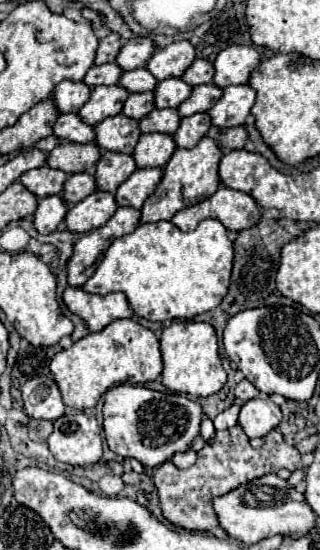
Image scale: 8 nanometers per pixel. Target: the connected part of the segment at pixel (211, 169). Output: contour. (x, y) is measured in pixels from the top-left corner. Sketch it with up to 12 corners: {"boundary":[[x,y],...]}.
{"boundary":[[203,137],[177,149],[141,223],[173,219],[211,197],[223,149]]}

